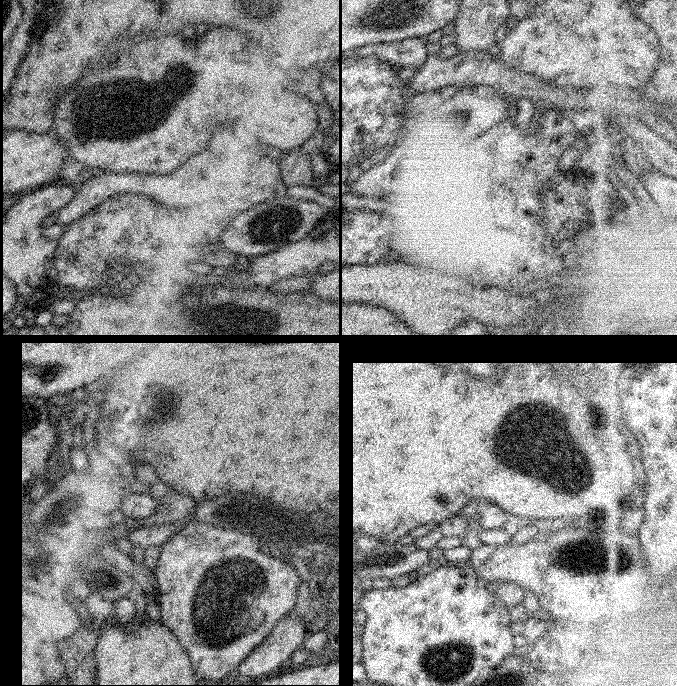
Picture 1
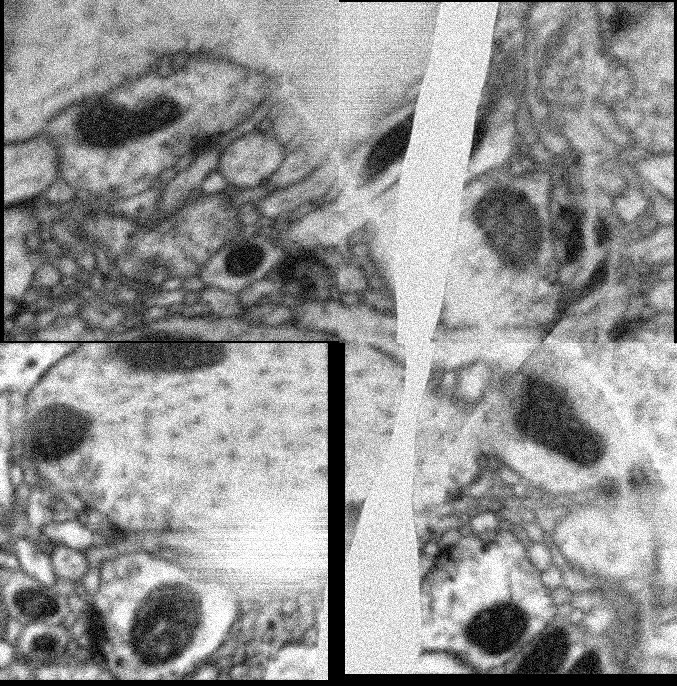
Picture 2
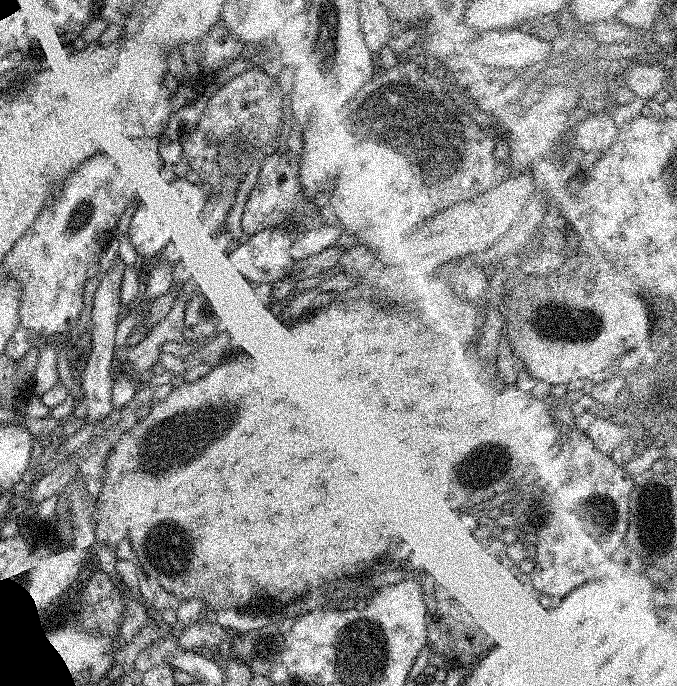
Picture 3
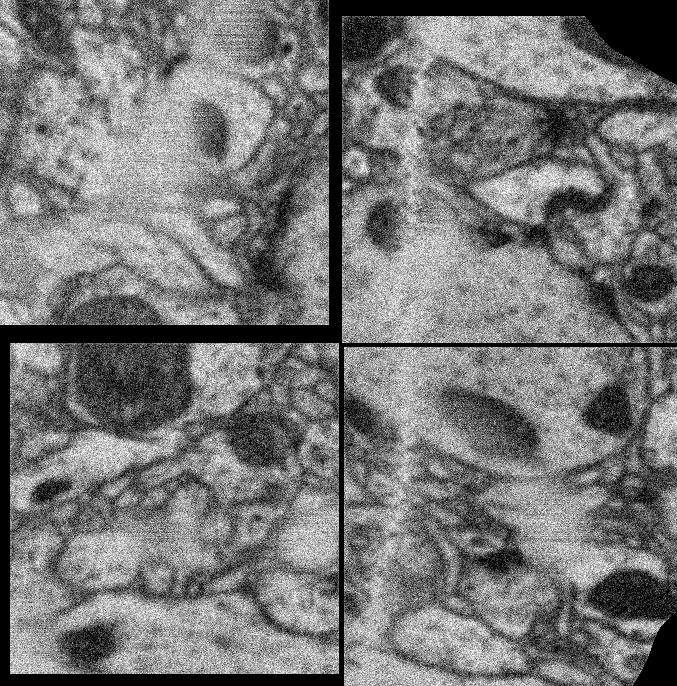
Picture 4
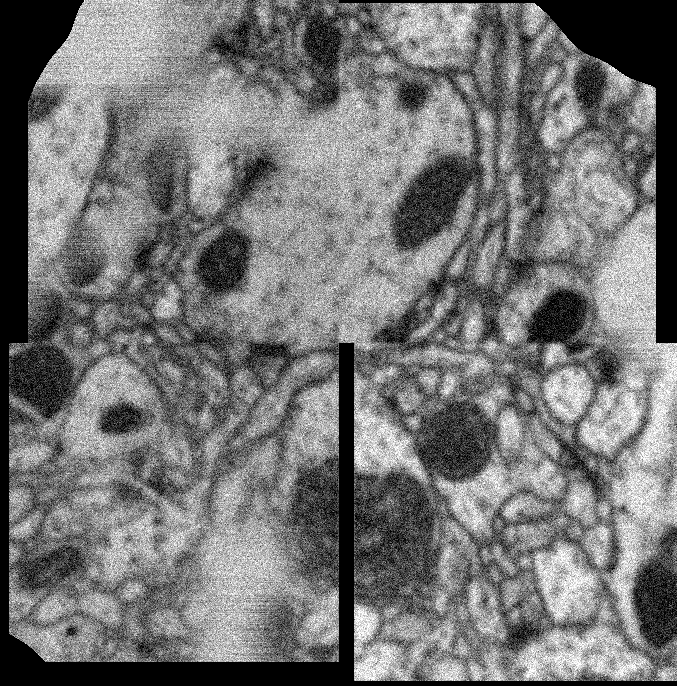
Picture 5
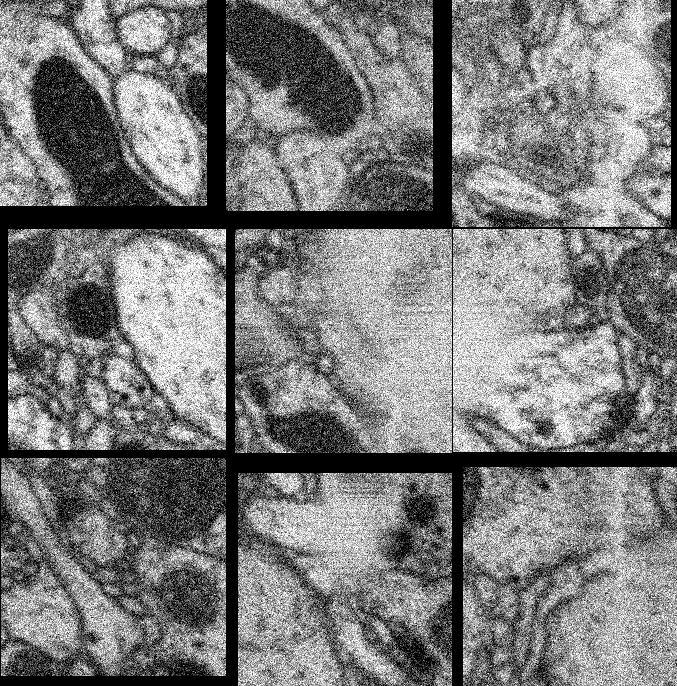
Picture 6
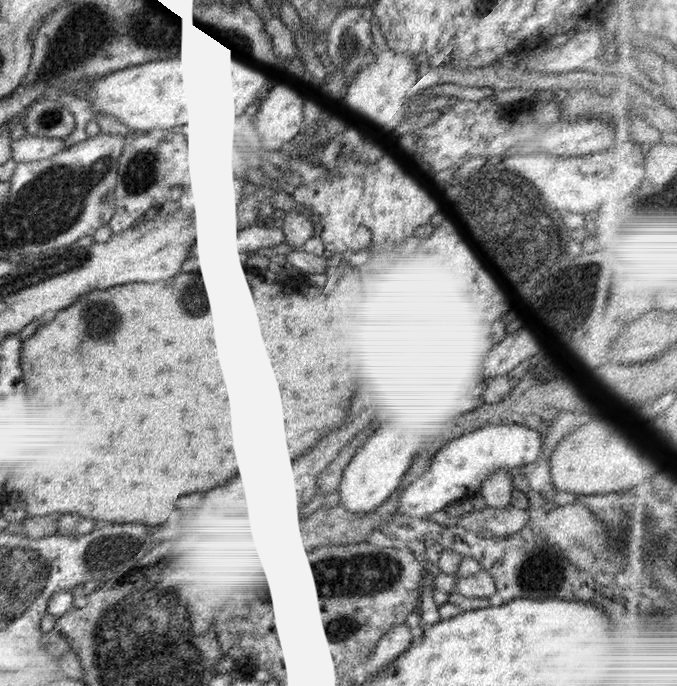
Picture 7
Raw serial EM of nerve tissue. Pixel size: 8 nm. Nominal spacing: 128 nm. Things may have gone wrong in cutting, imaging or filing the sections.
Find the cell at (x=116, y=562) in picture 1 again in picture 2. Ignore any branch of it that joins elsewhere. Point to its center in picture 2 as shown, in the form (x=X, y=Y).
(x=38, y=565)

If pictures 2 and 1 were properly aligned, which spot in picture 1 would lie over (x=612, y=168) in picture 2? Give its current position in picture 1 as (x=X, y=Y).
(x=623, y=134)

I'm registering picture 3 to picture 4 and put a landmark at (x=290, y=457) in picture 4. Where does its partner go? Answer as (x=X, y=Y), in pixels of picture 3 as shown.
(x=265, y=230)

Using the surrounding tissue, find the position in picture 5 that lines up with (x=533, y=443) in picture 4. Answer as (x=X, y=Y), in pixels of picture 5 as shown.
(x=437, y=174)

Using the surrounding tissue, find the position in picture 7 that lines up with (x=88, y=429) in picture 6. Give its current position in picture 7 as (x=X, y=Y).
(x=429, y=540)

